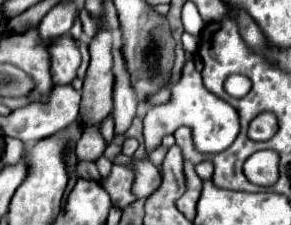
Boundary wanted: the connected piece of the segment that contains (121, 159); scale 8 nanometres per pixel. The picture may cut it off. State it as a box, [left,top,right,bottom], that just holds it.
[116,155,162,197]

